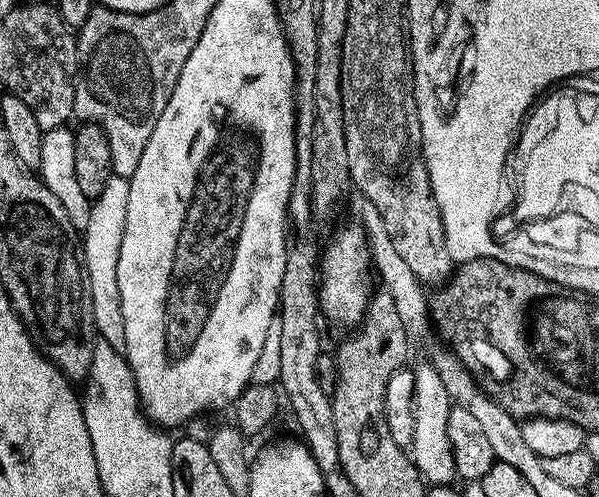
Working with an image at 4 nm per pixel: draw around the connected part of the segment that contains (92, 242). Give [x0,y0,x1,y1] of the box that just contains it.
[82,175,132,351]

